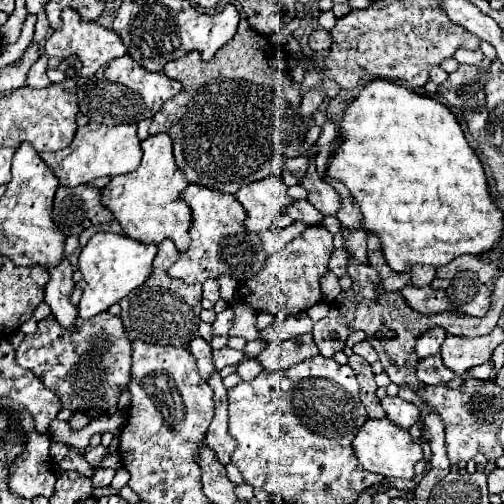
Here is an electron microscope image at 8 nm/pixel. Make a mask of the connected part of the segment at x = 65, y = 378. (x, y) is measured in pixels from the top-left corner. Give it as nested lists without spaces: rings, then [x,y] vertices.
[[[104,312],[104,316],[92,320],[78,318],[76,332],[60,328],[56,318],[48,316],[38,322],[36,334],[30,334],[20,342],[16,362],[32,370],[46,388],[56,392],[60,400],[64,400],[64,408],[102,416],[110,406],[118,404],[120,390],[130,382],[130,356],[132,346],[122,320]]]

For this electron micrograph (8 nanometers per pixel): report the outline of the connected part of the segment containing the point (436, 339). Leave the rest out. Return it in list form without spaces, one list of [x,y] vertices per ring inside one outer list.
[[[432,328],[432,332],[426,332],[424,336],[420,336],[420,340],[416,342],[416,354],[420,360],[438,354],[442,342],[446,338],[446,332],[440,332],[440,328]]]

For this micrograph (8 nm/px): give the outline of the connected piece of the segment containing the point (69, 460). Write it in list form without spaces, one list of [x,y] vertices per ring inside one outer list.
[[[74,448],[70,450],[70,454],[66,454],[66,458],[62,462],[56,464],[56,472],[60,472],[60,470],[74,470],[74,472],[86,476],[86,478],[92,478],[92,474],[94,474],[92,466]]]

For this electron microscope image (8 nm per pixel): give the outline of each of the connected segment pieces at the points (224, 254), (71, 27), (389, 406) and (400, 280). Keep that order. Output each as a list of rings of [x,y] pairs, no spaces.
[[[192,184],[182,192],[184,202],[192,208],[192,244],[188,252],[182,252],[178,262],[170,268],[170,276],[180,278],[186,284],[202,284],[208,278],[232,276],[236,282],[244,284],[248,278],[258,274],[266,266],[268,254],[262,248],[262,240],[256,232],[248,232],[244,226],[246,210],[232,194],[216,192],[210,188],[200,188]]]
[[[64,10],[62,12],[62,28],[56,30],[48,40],[46,40],[46,56],[48,56],[48,68],[58,68],[60,62],[66,56],[78,56],[82,62],[82,70],[84,76],[94,76],[98,72],[100,66],[104,66],[106,62],[126,56],[128,50],[122,44],[120,36],[114,30],[108,30],[104,26],[98,26],[96,22],[84,22],[80,20],[80,16],[76,16],[76,12],[72,10]]]
[[[384,396],[380,402],[388,414],[388,420],[392,420],[394,424],[400,424],[402,428],[410,428],[420,418],[418,406],[402,400],[400,396]]]
[[[392,272],[392,276],[382,276],[380,278],[380,288],[388,290],[388,292],[394,292],[394,290],[402,290],[404,286],[410,284],[410,274],[396,274]]]

